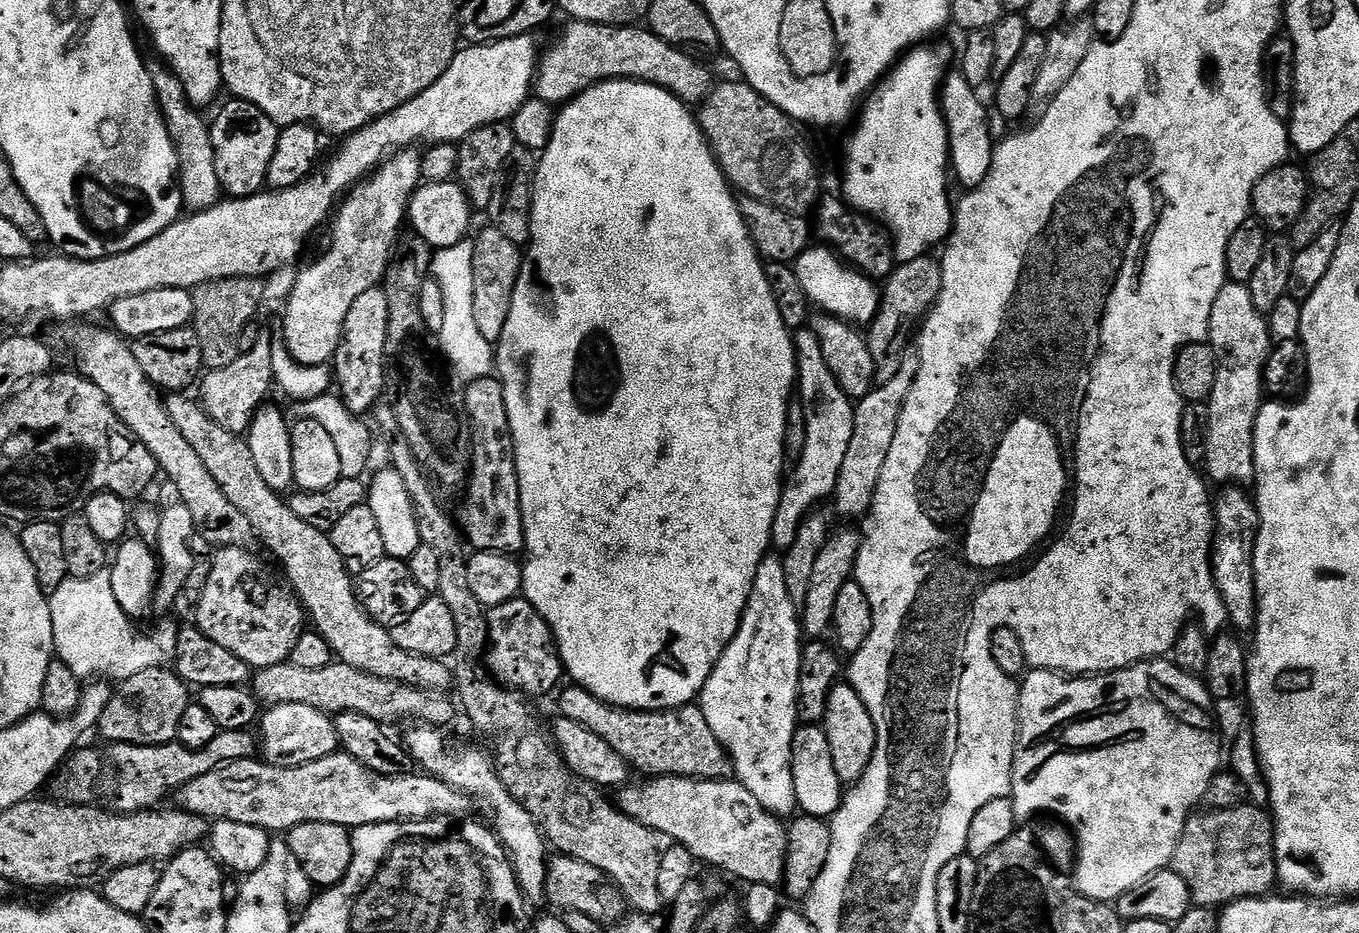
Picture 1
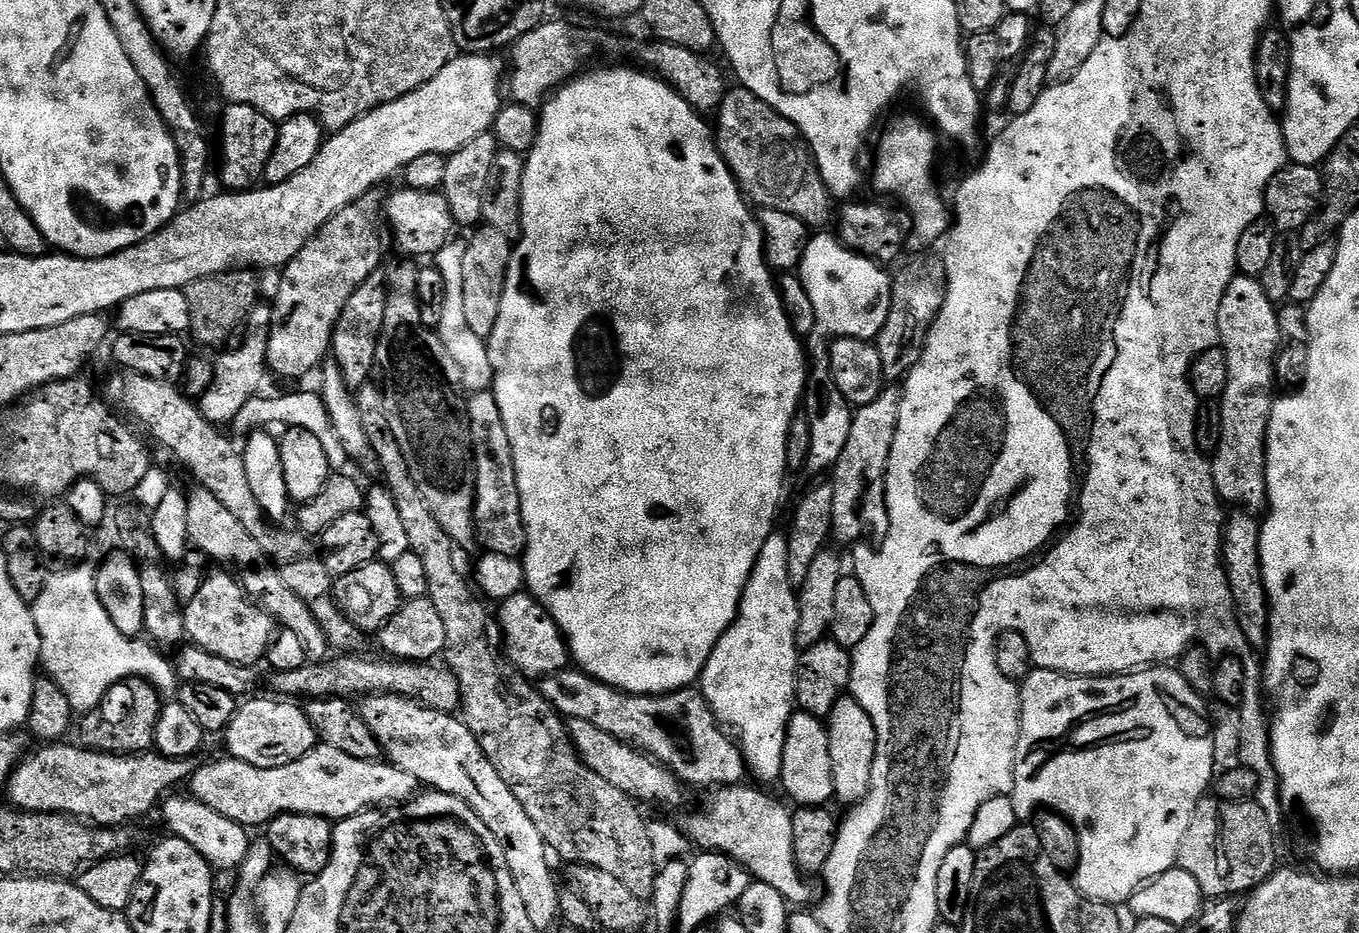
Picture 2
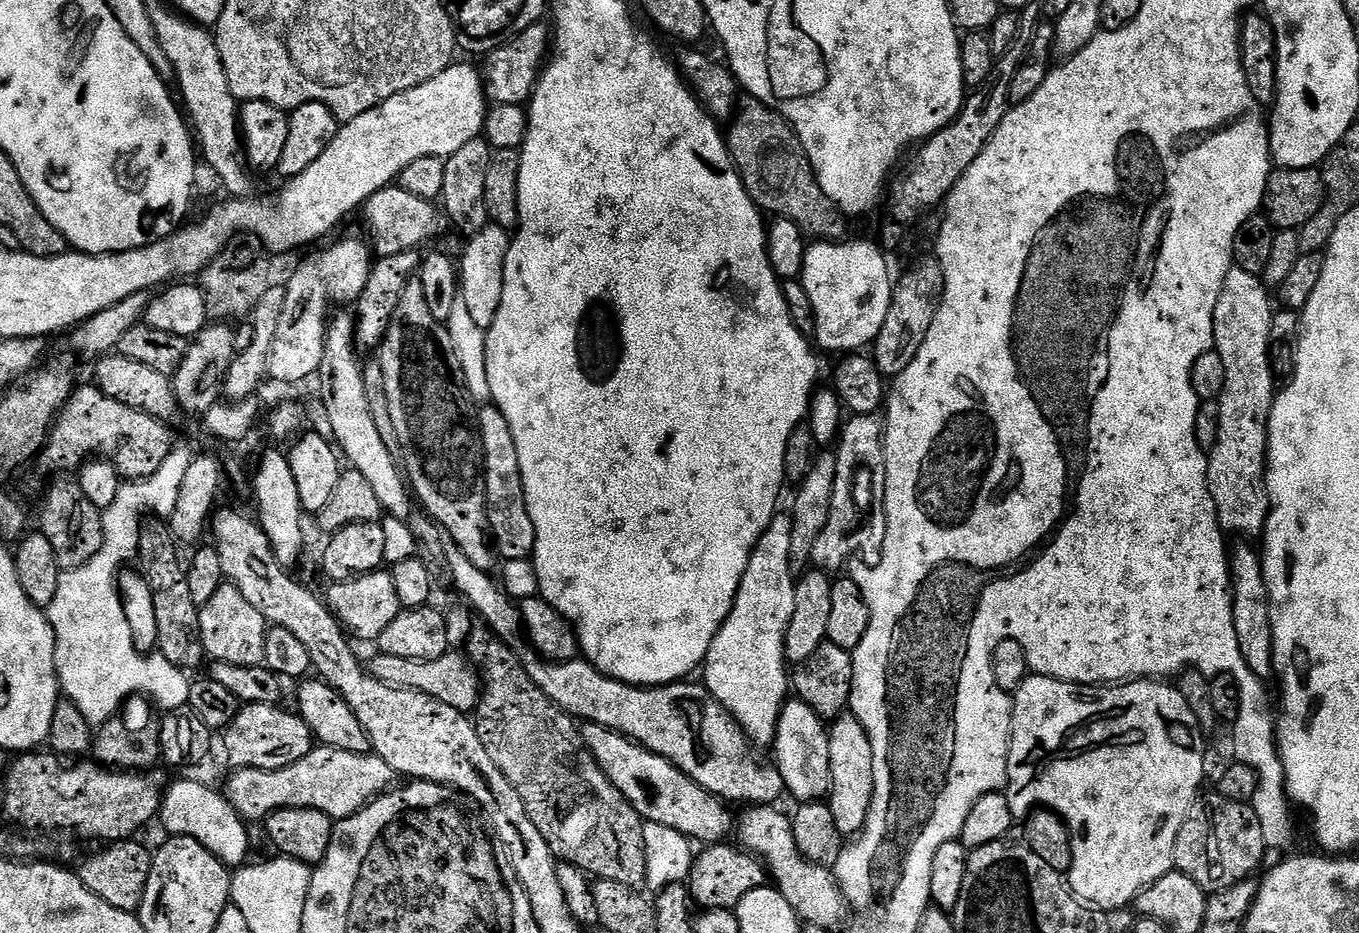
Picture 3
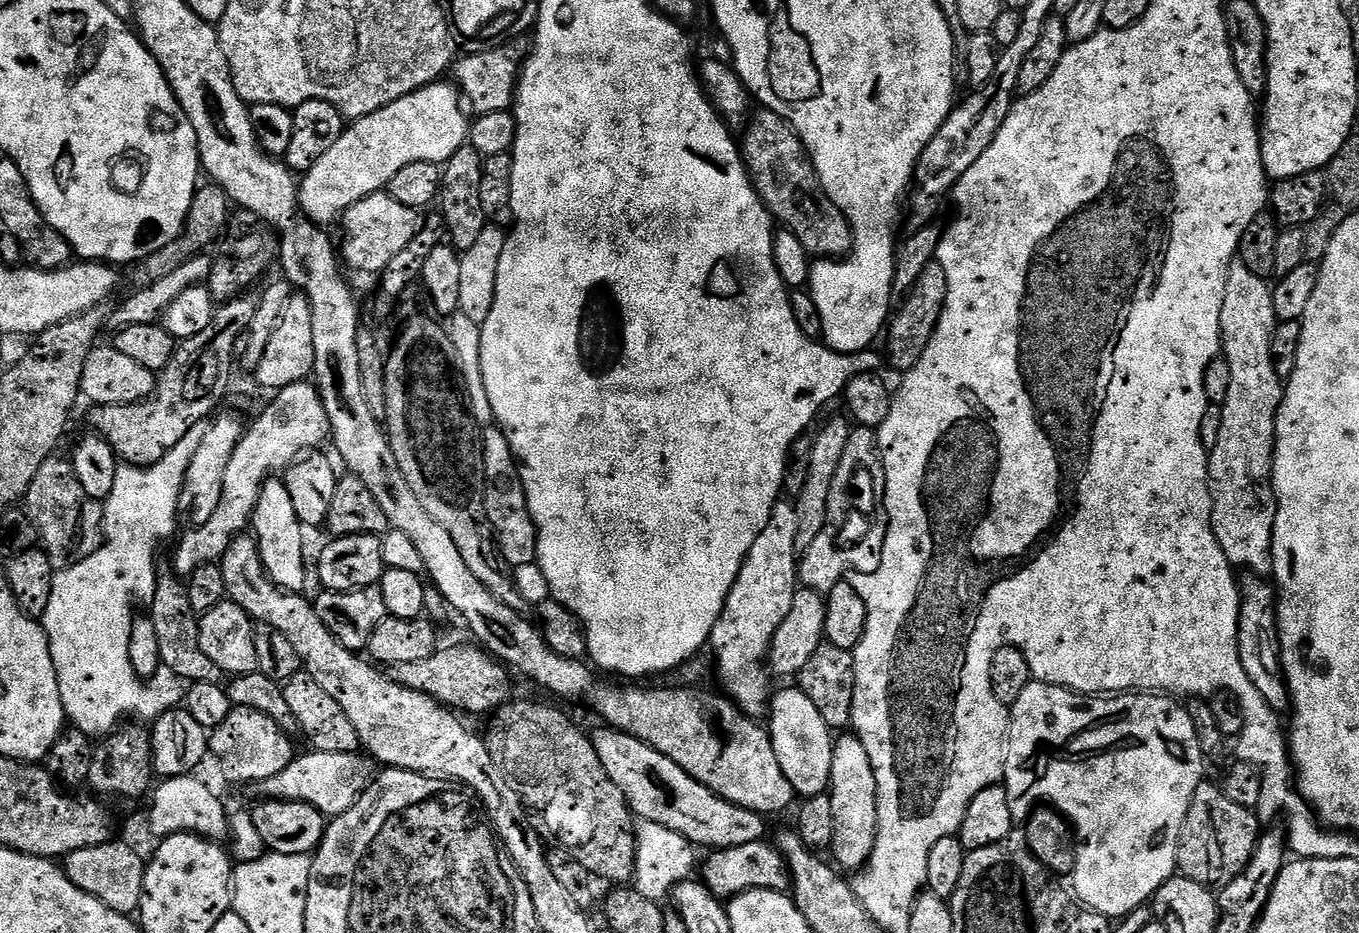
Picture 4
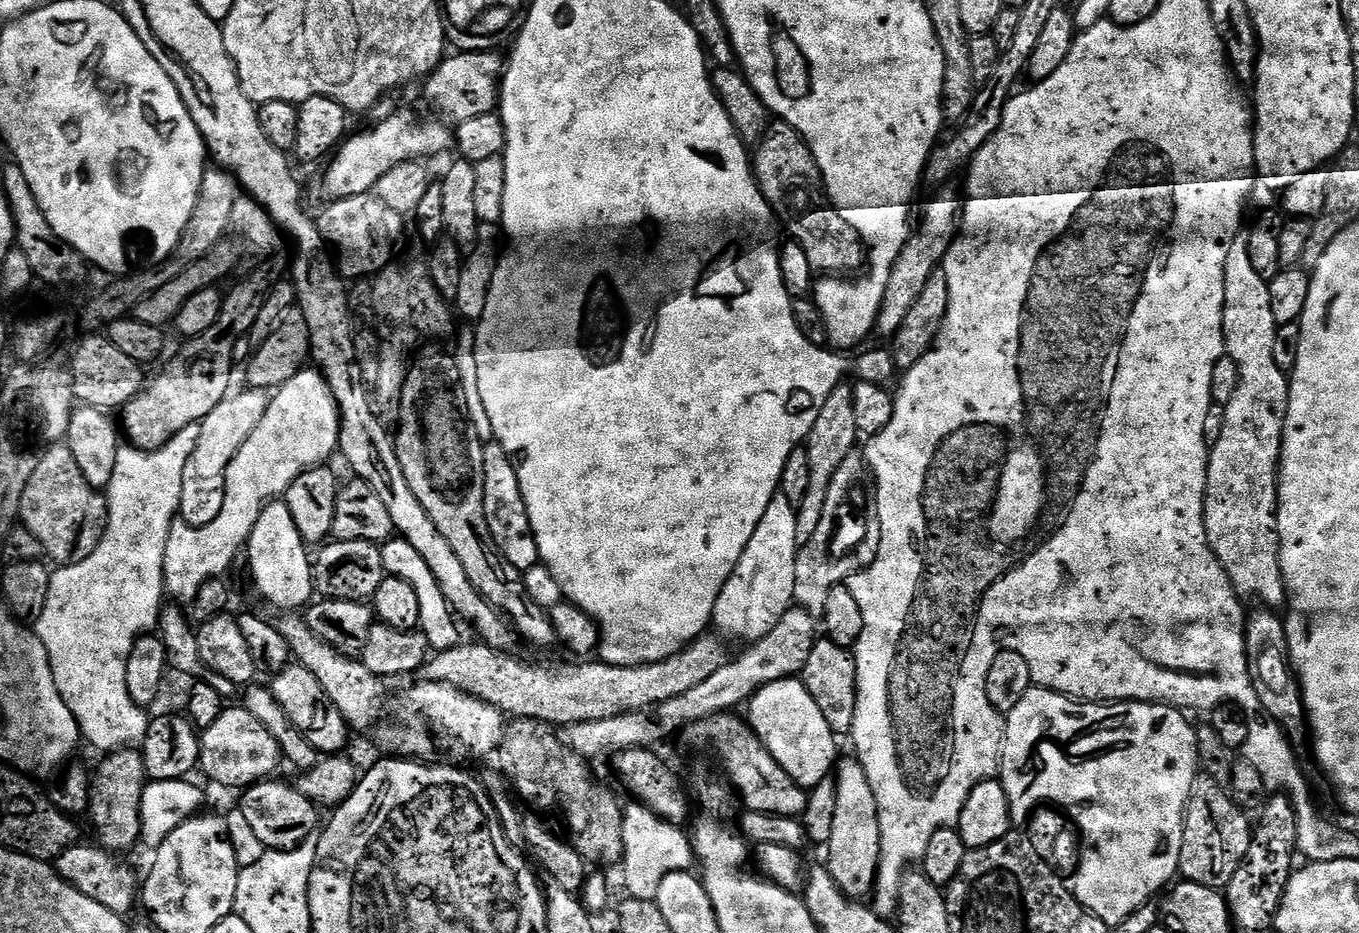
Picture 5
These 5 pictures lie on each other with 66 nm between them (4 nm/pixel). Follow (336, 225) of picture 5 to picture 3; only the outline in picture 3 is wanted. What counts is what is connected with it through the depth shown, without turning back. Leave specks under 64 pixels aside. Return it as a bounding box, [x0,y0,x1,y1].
[362,186,442,257]

